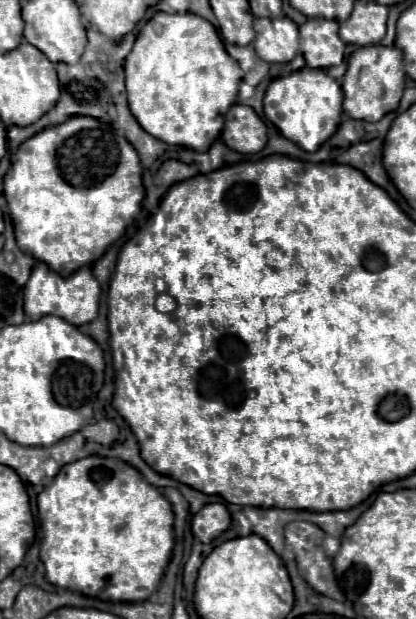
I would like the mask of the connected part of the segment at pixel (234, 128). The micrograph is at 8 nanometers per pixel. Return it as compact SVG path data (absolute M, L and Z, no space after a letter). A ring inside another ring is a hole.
M232 105L226 113L222 131L224 143L238 153L258 153L264 149L268 135L264 121L248 105Z

